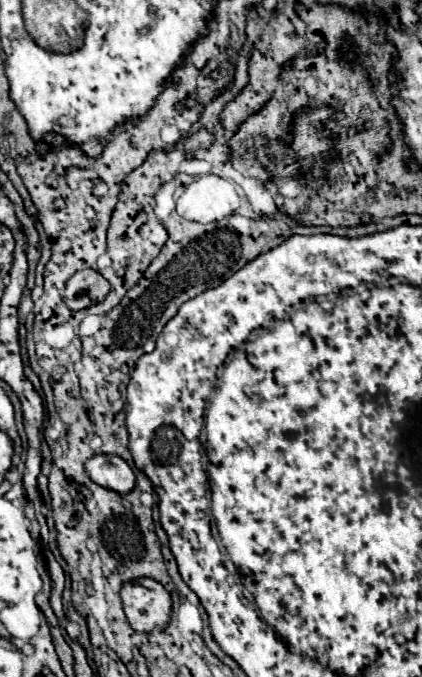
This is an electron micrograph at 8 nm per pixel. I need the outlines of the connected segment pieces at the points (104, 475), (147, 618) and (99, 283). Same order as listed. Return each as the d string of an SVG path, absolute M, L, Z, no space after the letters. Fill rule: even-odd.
M96 454L86 460L86 472L88 476L110 490L118 490L118 494L126 494L134 488L134 472L132 468L120 458L110 454Z
M136 578L122 584L122 606L136 632L162 632L172 614L170 594L152 578Z
M78 270L68 282L64 290L64 302L70 310L90 308L106 298L110 292L108 280L96 270Z

